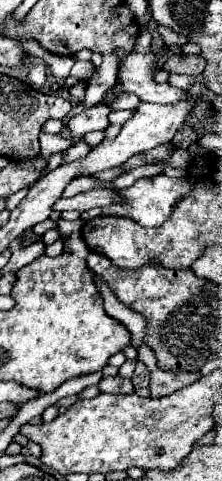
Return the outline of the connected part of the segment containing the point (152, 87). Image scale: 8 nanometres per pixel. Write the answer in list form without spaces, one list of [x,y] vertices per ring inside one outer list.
[[[129,53],[125,59],[121,59],[117,81],[121,91],[135,93],[141,101],[147,103],[177,103],[185,97],[185,93],[169,83],[157,83],[153,79],[155,75],[155,55],[147,53]]]

